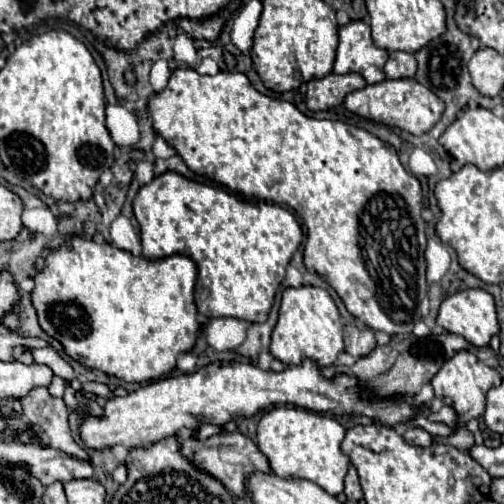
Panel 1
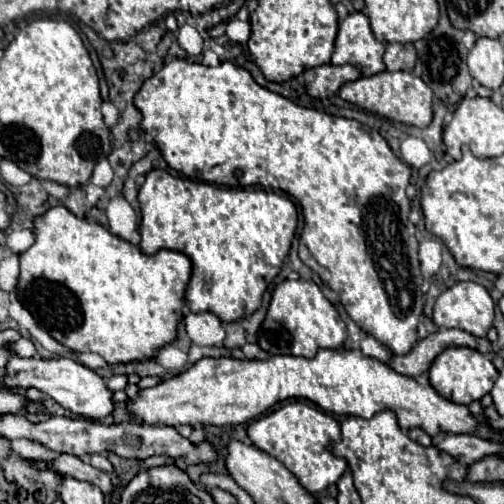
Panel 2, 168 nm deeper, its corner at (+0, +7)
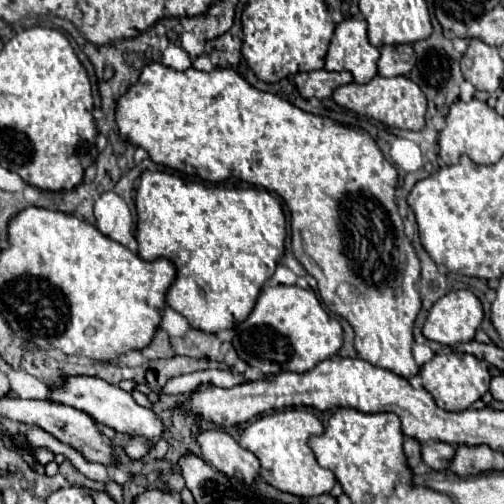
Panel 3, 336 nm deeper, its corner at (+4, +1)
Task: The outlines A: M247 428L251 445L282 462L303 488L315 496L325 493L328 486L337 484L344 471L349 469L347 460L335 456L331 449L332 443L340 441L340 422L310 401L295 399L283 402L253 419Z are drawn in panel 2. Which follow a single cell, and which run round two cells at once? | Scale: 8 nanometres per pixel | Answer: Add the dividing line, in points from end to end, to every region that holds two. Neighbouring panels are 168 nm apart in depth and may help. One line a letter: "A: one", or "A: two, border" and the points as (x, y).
A: one

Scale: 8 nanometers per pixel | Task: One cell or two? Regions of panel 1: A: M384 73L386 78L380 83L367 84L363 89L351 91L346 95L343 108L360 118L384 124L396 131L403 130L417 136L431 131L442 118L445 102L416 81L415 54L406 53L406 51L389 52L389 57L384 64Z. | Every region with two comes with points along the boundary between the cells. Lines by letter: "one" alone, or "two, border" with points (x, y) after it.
A: two, border (386, 78), (400, 78), (414, 78)

